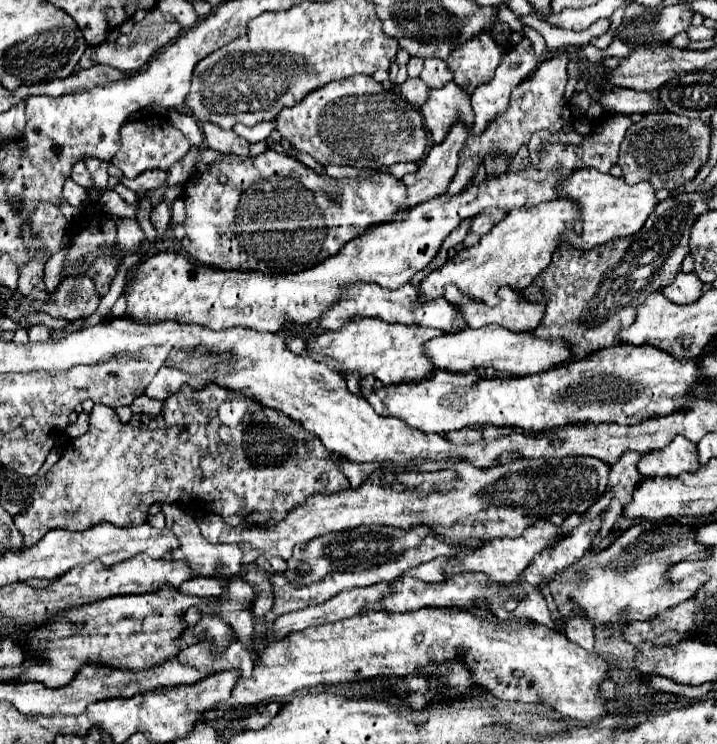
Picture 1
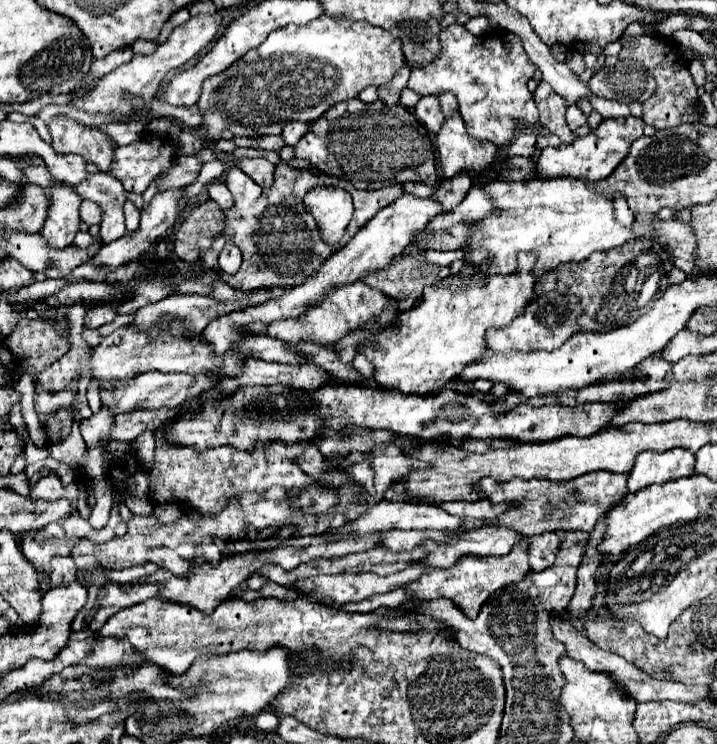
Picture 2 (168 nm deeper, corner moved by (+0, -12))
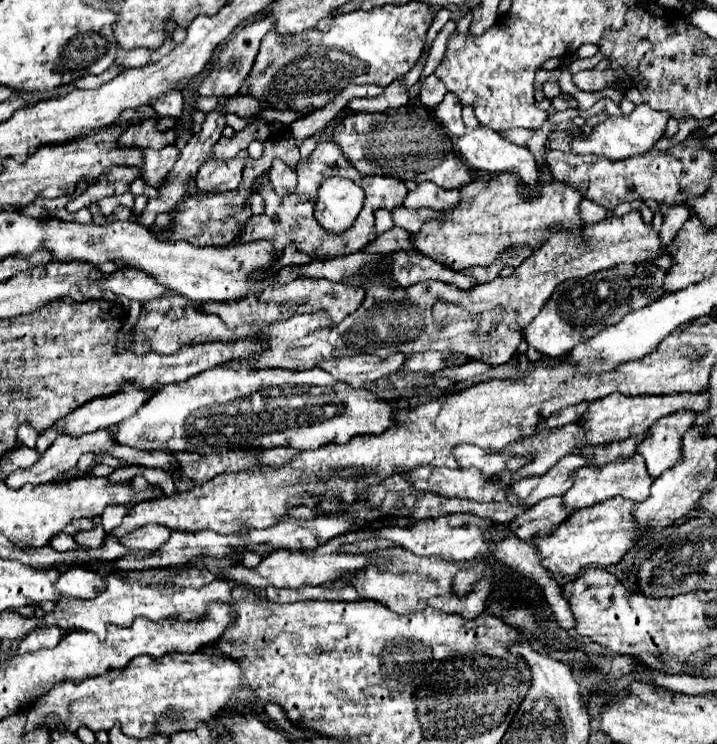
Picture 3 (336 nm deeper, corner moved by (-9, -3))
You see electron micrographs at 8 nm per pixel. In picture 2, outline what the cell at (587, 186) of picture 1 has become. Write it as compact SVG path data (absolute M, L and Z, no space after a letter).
M565 176L527 182L495 180L485 188L495 198L501 214L487 216L487 220L477 224L479 236L471 240L467 258L475 264L491 258L489 272L511 274L515 272L517 252L537 250L539 262L535 266L535 276L541 276L563 262L581 262L593 252L607 252L635 240L633 228L615 220L613 200L603 192L589 190L583 180Z

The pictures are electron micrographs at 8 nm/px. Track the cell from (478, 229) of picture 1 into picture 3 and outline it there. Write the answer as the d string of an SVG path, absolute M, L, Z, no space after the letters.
M396 207L392 211L394 223L398 227L406 229L408 233L416 233L424 225L424 221L428 221L430 217L438 217L438 213L432 211L432 209L414 209L412 211L412 209L406 209L406 207Z

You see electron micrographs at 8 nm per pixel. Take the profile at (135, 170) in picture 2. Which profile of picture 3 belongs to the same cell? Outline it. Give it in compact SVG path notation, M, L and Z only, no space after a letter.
M168 145L160 151L156 149L140 149L144 155L144 167L140 167L144 181L148 181L152 187L164 185L168 173L172 171L176 159L180 157L180 149L176 145Z

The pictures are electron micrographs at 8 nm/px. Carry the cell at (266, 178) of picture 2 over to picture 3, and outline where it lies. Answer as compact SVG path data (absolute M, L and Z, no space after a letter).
M276 161L272 165L272 169L268 171L268 177L270 177L270 183L272 183L274 191L280 197L290 195L296 189L296 173L284 161Z

